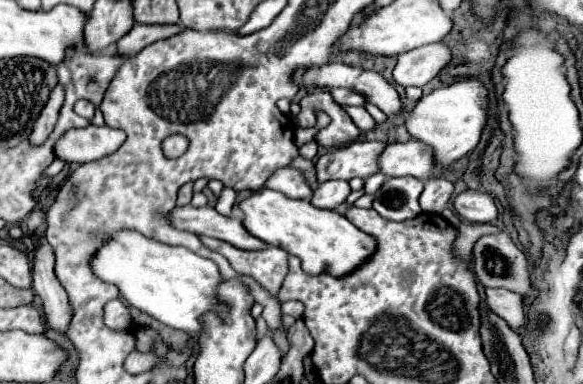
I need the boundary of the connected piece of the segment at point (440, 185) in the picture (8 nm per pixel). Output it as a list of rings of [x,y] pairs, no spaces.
[[[445,178],[427,180],[425,190],[423,190],[421,198],[419,198],[419,204],[421,204],[423,212],[441,214],[449,206],[451,194],[453,194],[453,184],[449,180],[445,180]]]

